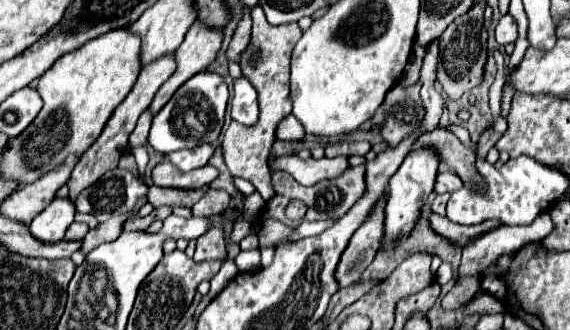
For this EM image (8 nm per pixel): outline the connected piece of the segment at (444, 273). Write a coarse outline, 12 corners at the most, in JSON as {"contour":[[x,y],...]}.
{"contour":[[442,263],[435,275],[435,283],[444,285],[453,276],[450,263]]}

